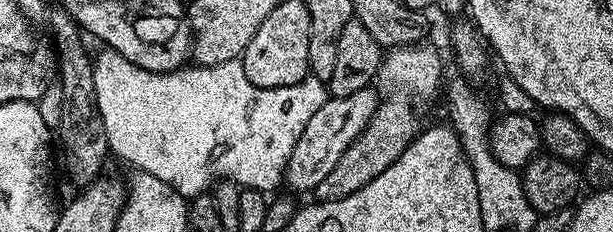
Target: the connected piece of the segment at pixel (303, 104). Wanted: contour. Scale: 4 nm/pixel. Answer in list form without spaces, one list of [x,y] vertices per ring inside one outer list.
[[[103,48],[101,52],[102,54],[99,57],[95,56],[93,58],[93,67],[96,103],[100,118],[103,119],[109,152],[114,157],[116,155],[120,160],[127,161],[130,165],[135,165],[133,167],[135,170],[147,173],[148,175],[156,175],[156,179],[164,179],[164,183],[168,183],[173,192],[187,199],[196,198],[200,194],[207,192],[219,179],[235,181],[243,189],[258,189],[264,194],[273,194],[275,192],[273,189],[278,184],[280,186],[283,184],[288,155],[292,155],[292,147],[296,147],[296,139],[300,139],[304,127],[308,127],[308,119],[312,119],[312,115],[316,115],[316,111],[320,111],[320,107],[324,107],[324,103],[328,99],[327,86],[323,81],[316,79],[312,75],[306,76],[300,83],[296,83],[292,87],[276,87],[275,89],[256,87],[248,79],[248,75],[244,75],[244,67],[241,60],[216,63],[215,65],[195,64],[193,66],[194,69],[183,67],[181,69],[174,69],[170,73],[153,73],[152,71],[144,71],[140,67],[128,63],[128,59],[124,59],[124,55],[120,55],[114,49]]]

